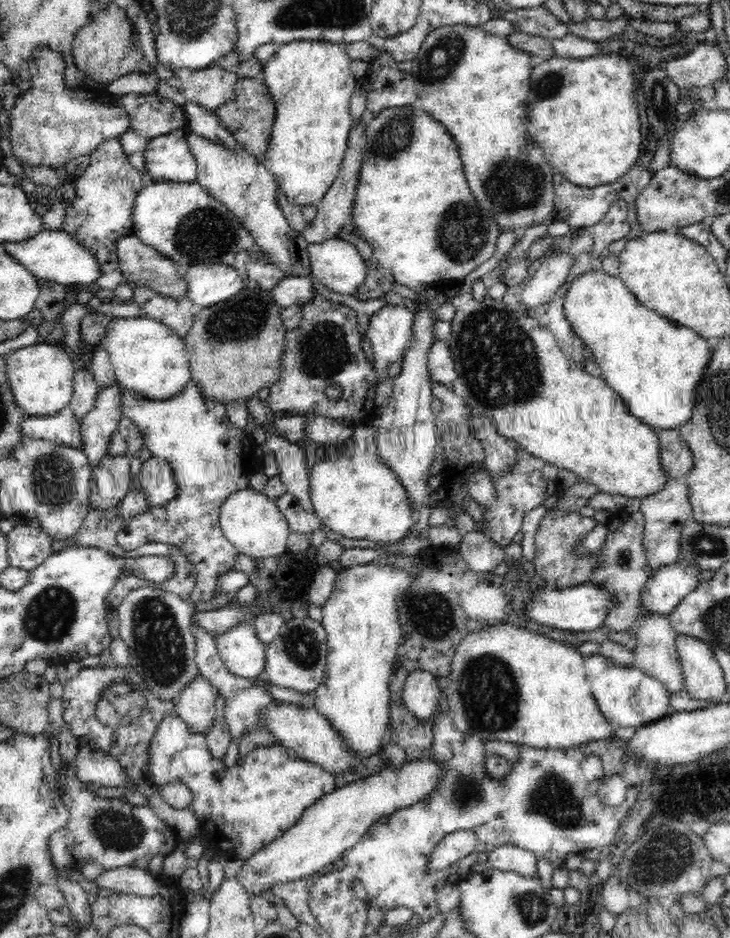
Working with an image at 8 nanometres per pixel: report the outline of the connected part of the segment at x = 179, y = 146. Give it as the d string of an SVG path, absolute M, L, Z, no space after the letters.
M188 126L172 130L168 134L149 139L144 150L144 167L153 182L196 182L195 155L187 141Z

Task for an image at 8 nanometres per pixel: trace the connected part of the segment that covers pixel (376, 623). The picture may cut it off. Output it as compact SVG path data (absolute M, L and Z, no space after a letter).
M373 562L343 568L337 574L336 584L328 600L321 606L321 623L327 634L327 664L320 686L313 692L315 708L328 719L329 726L341 739L349 752L354 752L368 764L372 756L381 754L388 740L391 722L390 677L398 665L397 648L401 639L401 626L397 620L397 596L412 586L408 572Z

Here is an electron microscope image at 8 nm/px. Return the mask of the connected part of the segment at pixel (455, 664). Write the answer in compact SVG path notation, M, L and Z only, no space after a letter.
M504 623L470 633L460 641L441 688L456 729L483 742L502 741L547 750L570 749L614 736L616 730L601 714L592 694L584 656L575 648L556 642L555 638L534 632L538 631Z

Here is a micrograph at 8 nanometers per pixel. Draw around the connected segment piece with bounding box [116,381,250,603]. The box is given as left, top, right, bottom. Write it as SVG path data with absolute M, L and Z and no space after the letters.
M188 382L180 394L163 401L138 397L136 393L124 388L122 391L123 408L120 410L122 417L130 417L136 423L152 457L168 461L177 484L177 493L164 506L149 506L144 514L134 516L126 528L122 528L116 533L117 543L126 550L135 549L151 542L163 542L177 546L181 553L185 554L185 560L189 561L189 574L194 578L189 600L194 600L194 603L212 602L212 600L216 600L214 592L218 592L220 576L234 570L239 554L236 547L223 535L219 515L221 506L230 494L250 488L248 486L250 480L242 480L244 476L240 472L240 466L244 460L244 446L240 444L240 440L248 440L248 434L246 431L236 428L226 414L225 405L205 396L196 382Z

